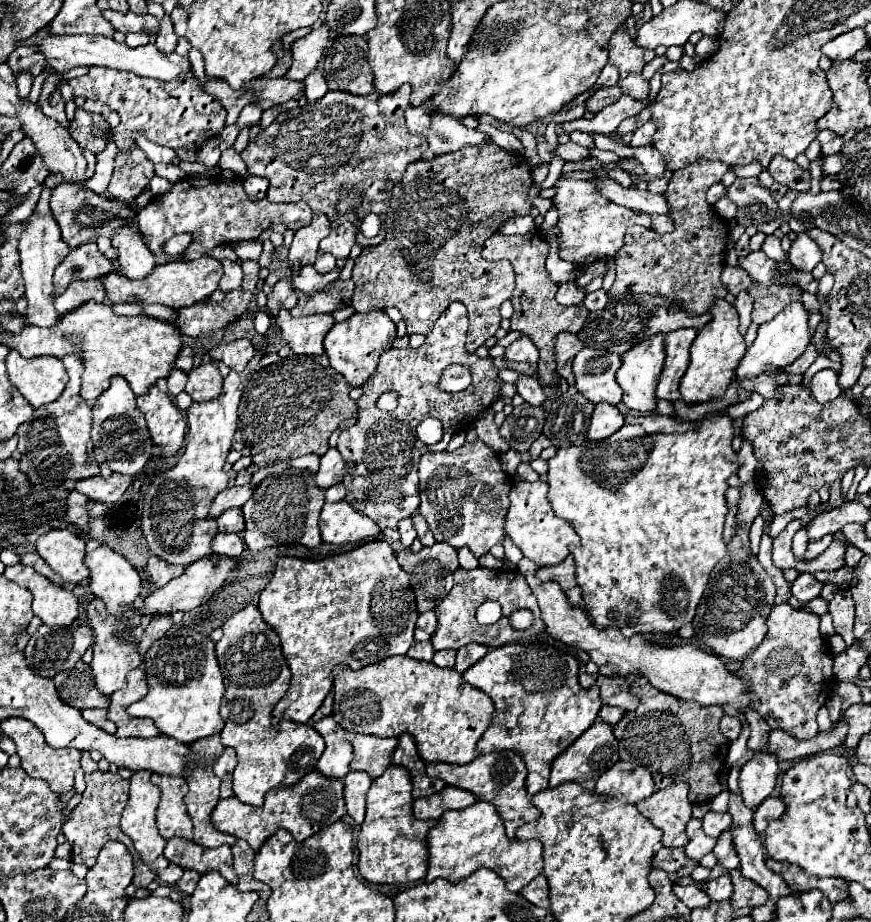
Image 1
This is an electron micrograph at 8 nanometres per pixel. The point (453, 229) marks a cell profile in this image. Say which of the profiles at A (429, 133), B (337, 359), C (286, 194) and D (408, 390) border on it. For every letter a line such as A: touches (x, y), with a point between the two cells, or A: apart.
A: touches (463, 147)
B: touches (370, 312)
C: touches (388, 200)
D: touches (467, 327)

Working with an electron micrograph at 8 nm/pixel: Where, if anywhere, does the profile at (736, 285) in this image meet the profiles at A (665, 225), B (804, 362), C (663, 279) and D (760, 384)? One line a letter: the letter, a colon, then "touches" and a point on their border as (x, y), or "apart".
A: apart
B: apart
C: touches (722, 280)
D: apart

